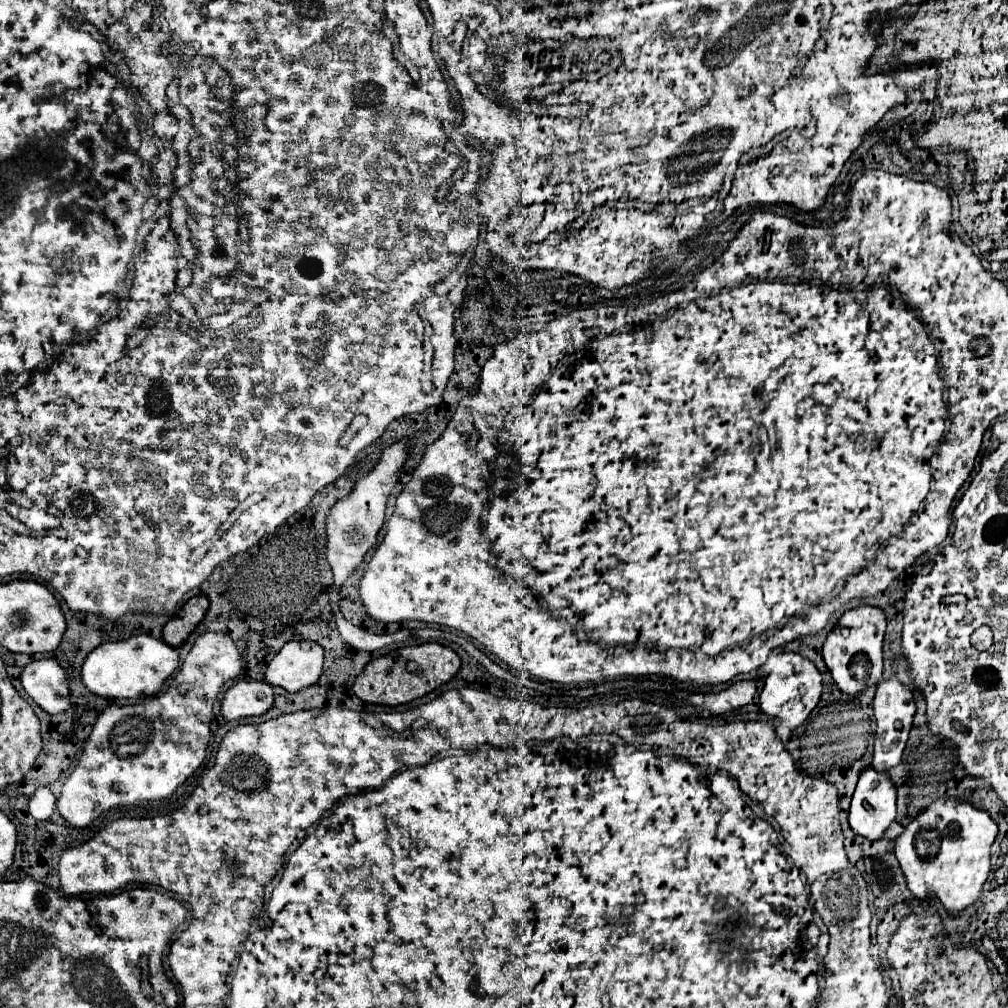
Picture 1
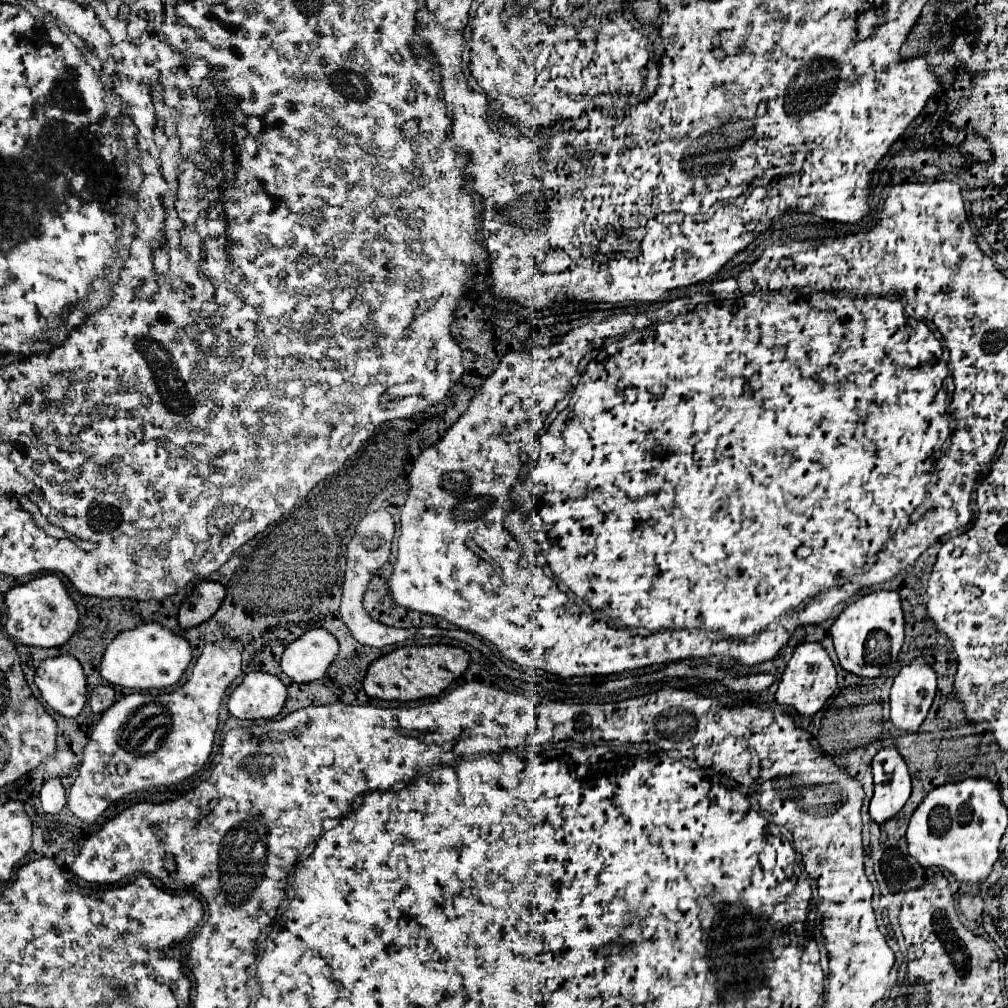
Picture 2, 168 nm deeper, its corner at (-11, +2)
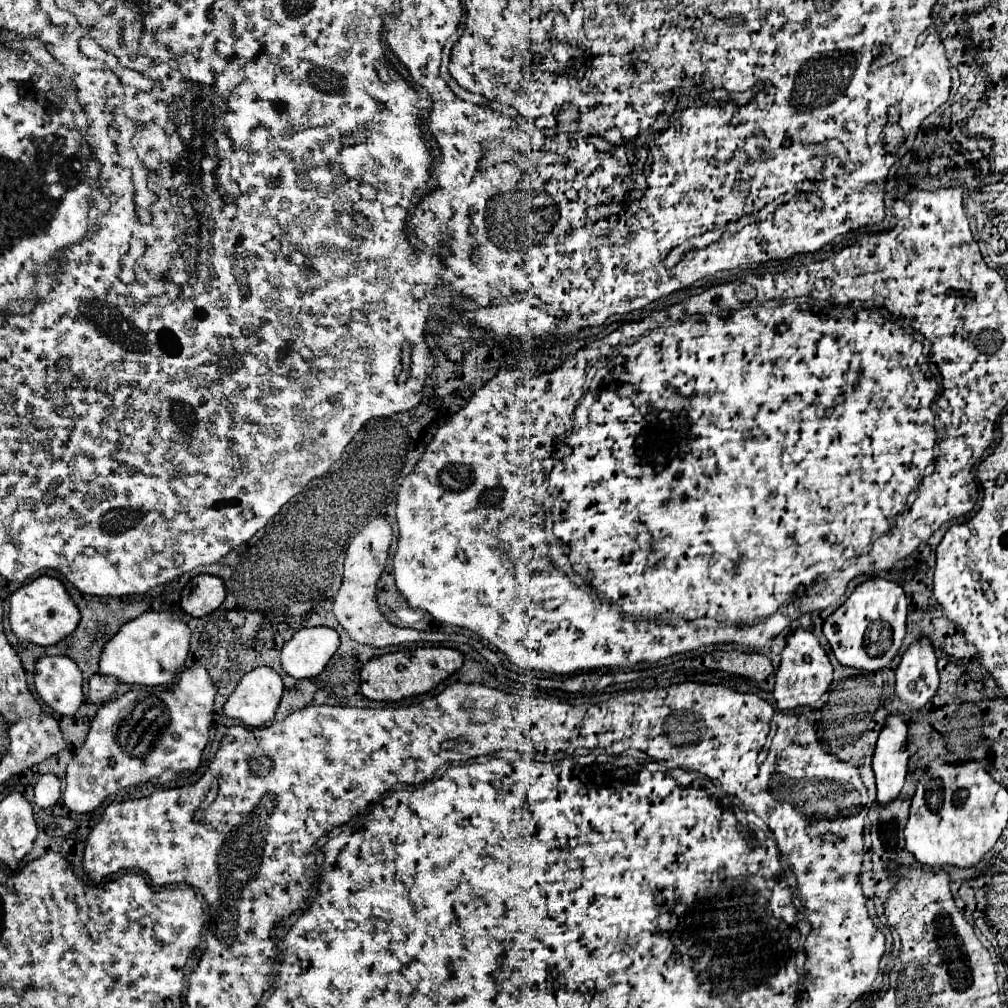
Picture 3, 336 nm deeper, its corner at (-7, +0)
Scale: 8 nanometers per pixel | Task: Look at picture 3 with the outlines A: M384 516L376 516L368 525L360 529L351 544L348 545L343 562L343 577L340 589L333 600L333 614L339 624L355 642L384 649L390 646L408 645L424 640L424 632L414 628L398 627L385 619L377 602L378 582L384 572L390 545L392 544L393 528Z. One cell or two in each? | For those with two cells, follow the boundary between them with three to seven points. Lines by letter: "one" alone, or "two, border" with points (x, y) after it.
A: one

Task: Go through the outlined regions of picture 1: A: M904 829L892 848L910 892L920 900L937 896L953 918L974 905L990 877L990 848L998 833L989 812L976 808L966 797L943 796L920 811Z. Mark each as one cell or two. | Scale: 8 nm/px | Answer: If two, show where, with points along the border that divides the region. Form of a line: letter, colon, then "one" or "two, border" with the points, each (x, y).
A: one

